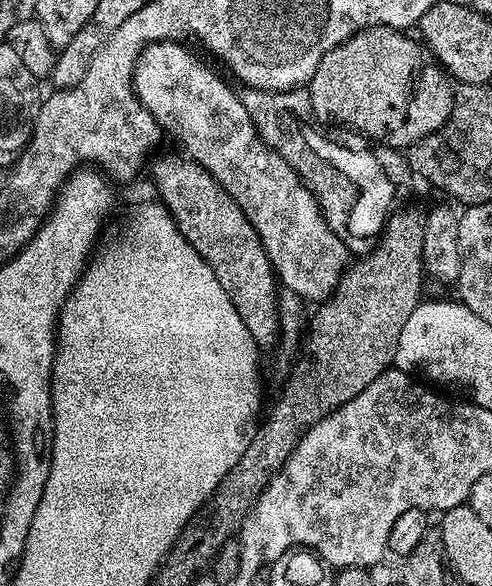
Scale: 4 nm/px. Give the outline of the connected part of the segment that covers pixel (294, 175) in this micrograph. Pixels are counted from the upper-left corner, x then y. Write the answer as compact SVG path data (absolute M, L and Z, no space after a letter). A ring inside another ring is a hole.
M175 41L145 45L132 80L137 99L154 115L161 130L169 129L185 149L181 150L197 161L244 212L260 237L279 284L305 302L327 301L350 264L350 252L327 225L297 166L260 138L243 100L184 47Z

